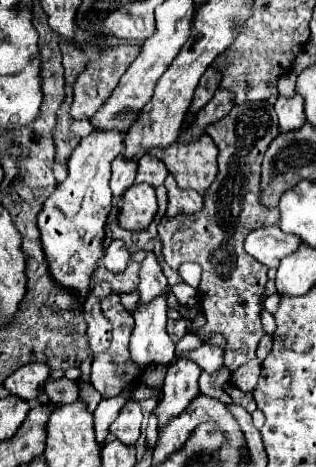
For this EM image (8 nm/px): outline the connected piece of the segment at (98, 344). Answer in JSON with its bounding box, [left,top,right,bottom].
[84,281,112,353]

